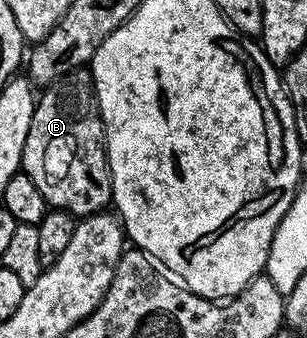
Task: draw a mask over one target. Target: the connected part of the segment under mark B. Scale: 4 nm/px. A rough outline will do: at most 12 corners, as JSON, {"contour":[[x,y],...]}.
{"contour":[[90,73],[38,95],[21,170],[48,207],[112,205]]}

